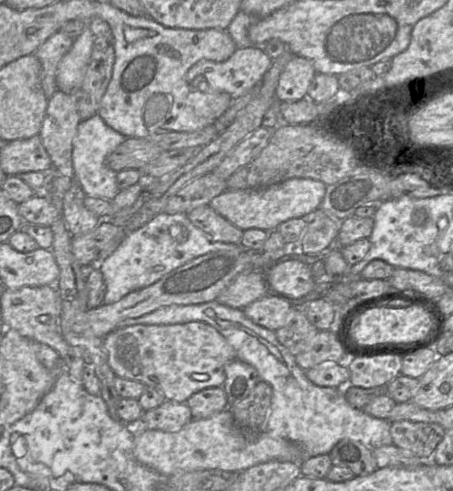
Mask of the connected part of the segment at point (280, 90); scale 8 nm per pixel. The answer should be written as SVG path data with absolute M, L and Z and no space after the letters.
M293 56L280 74L275 97L281 102L298 101L307 95L316 71L306 58Z

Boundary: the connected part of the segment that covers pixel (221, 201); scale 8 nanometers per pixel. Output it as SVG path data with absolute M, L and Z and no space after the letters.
M291 178L283 182L259 189L225 190L214 197L209 206L241 230L259 228L276 230L277 226L292 218L318 209L325 196L327 185L311 178Z

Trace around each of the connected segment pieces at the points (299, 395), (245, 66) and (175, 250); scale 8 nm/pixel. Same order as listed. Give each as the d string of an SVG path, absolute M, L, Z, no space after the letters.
M217 300L199 304L173 304L137 318L125 319L117 328L192 321L204 322L215 328L234 349L237 359L253 366L259 379L270 384L271 404L263 432L301 446L304 458L328 455L335 444L345 438L358 441L369 449L392 445L391 423L388 420L372 417L361 409L353 408L344 397L344 388L320 387L313 384L296 363L295 356L277 340L275 332L252 322L242 309L226 306Z
M253 45L248 48L236 49L232 56L224 62L199 61L188 70L186 81L191 87L197 87L201 82L206 81L213 91L226 92L236 99L262 81L272 61L262 46Z
M163 211L142 227L127 233L117 249L98 264L106 285L103 304L116 303L127 294L152 285L198 256L235 245L215 241L211 235L197 228L187 214Z

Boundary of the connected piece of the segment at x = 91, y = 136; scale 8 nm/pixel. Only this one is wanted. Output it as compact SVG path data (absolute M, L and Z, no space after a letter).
M98 115L78 124L72 143L72 165L77 183L86 196L112 201L120 191L117 186L117 172L106 165L106 157L115 150L126 137L109 127Z

